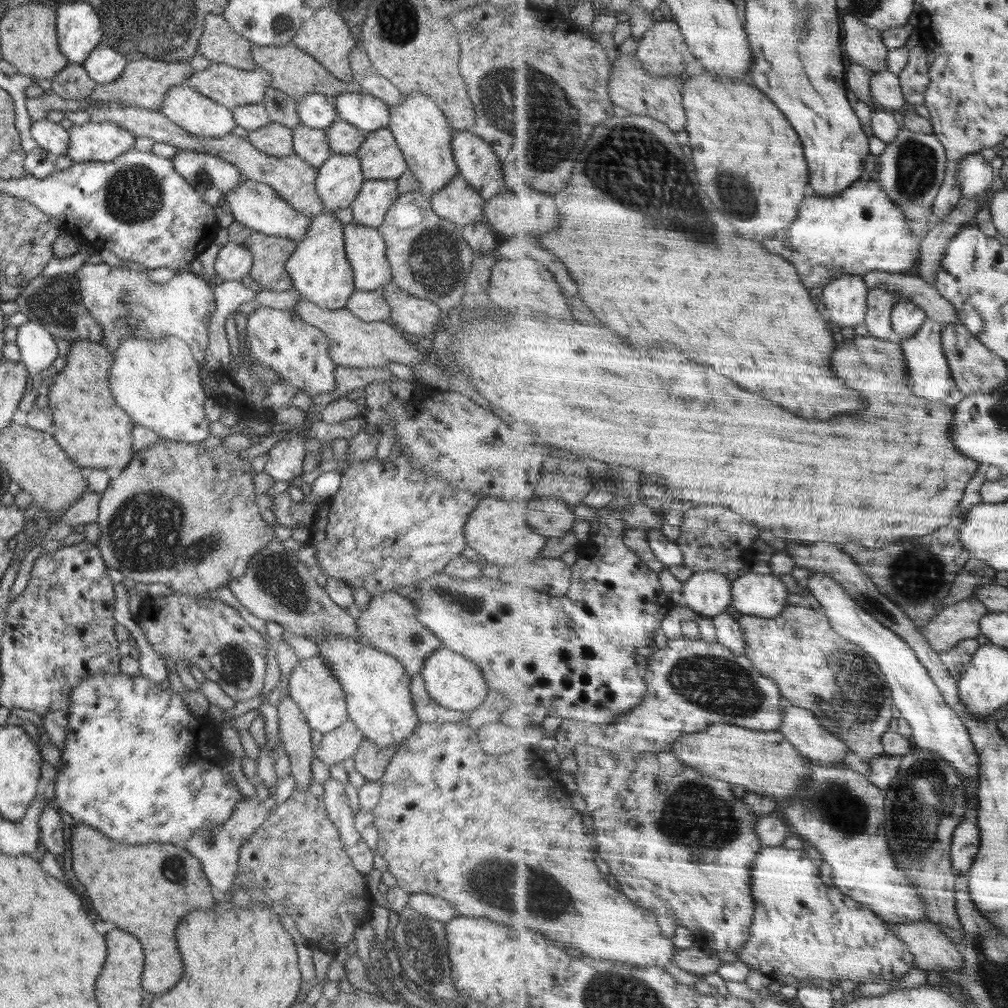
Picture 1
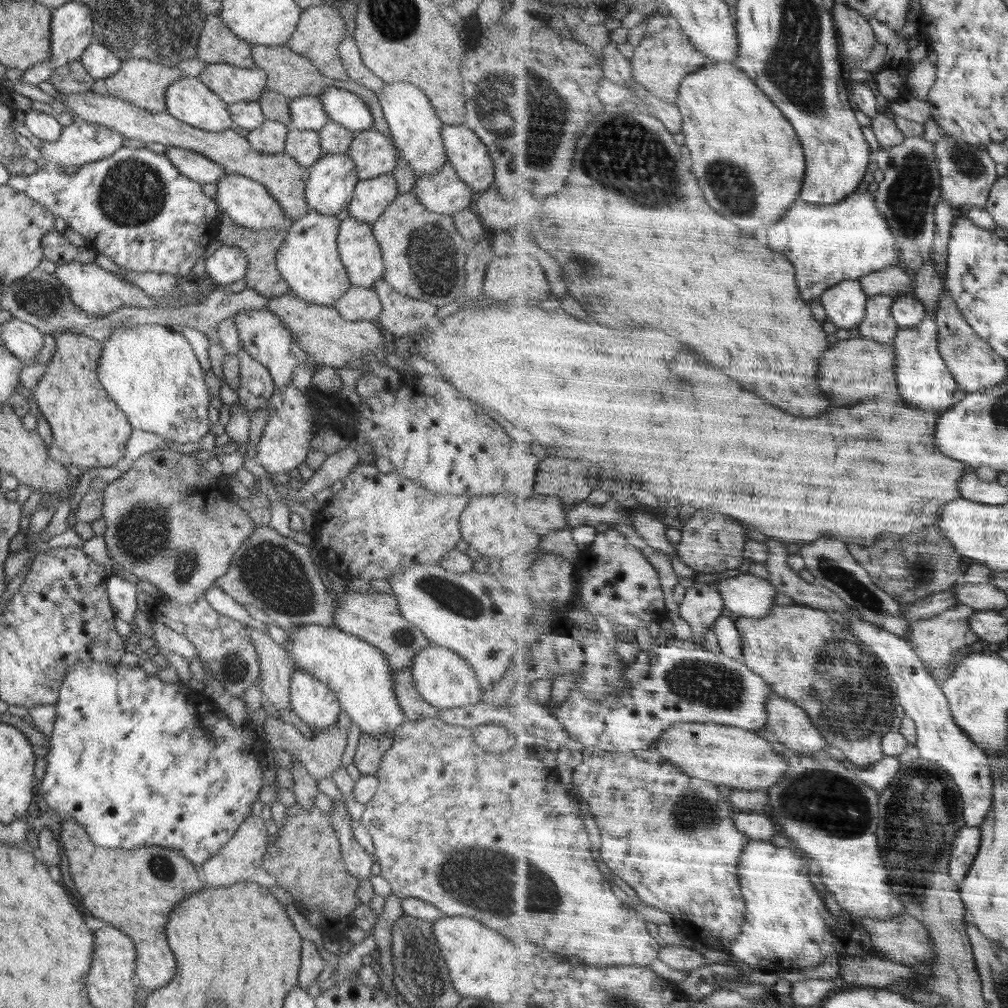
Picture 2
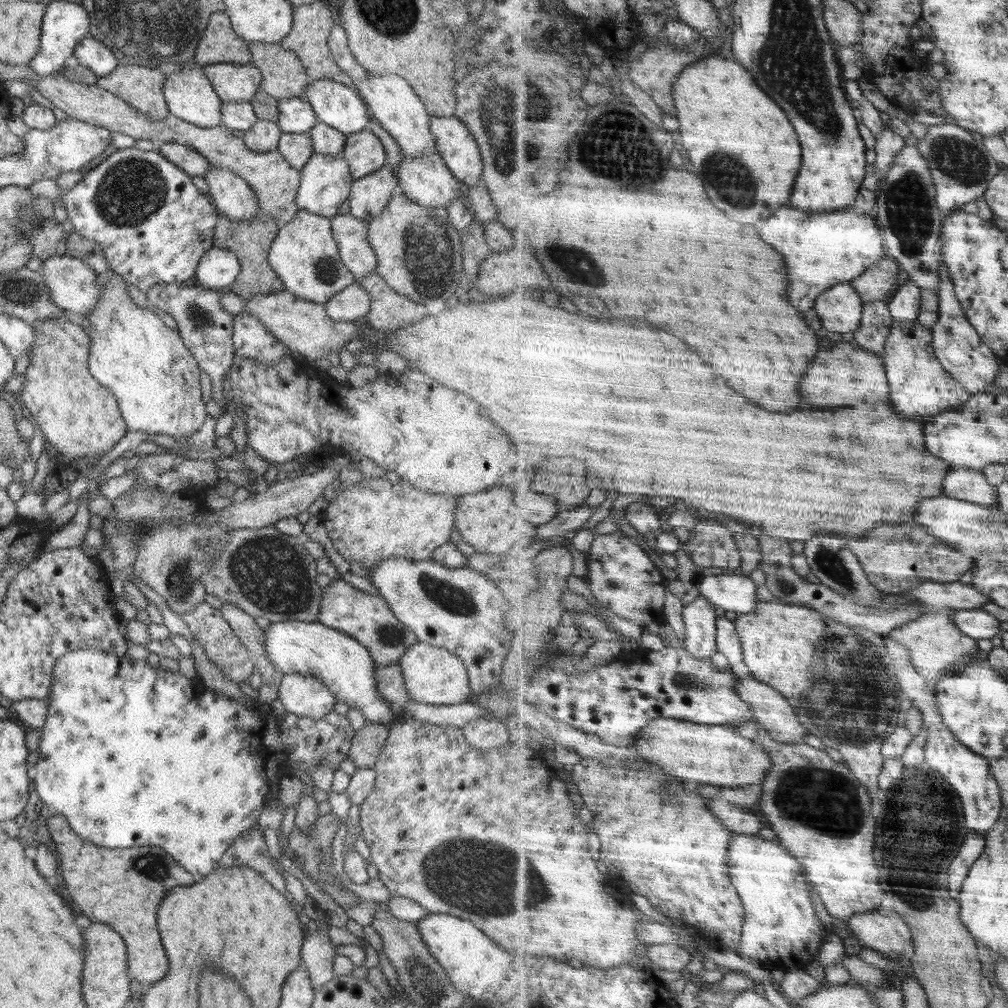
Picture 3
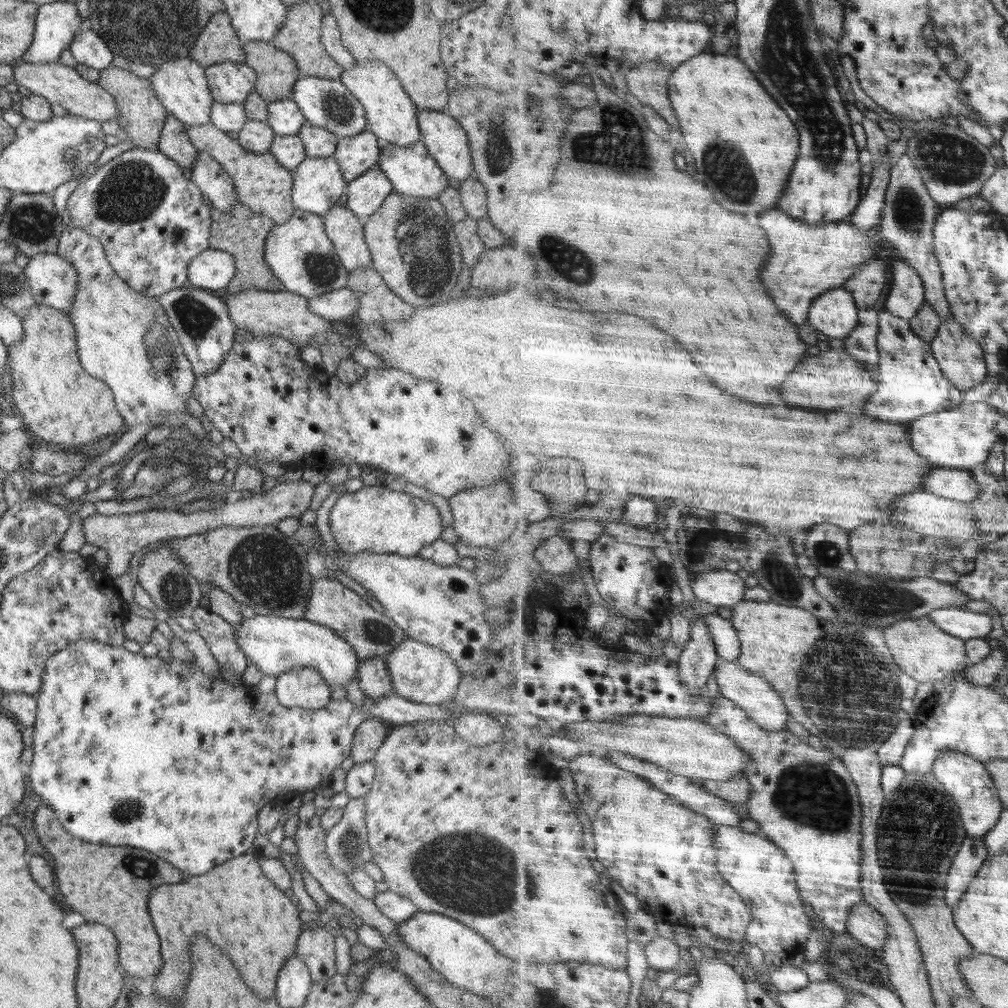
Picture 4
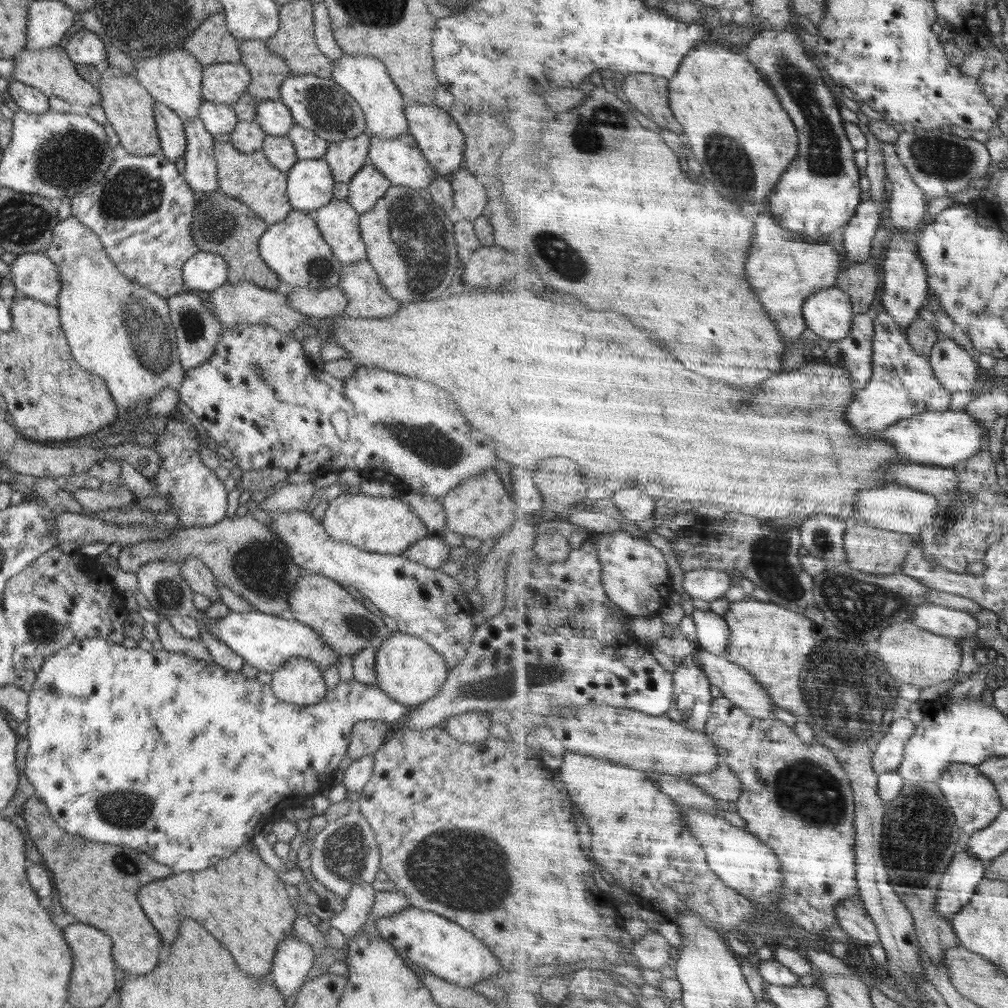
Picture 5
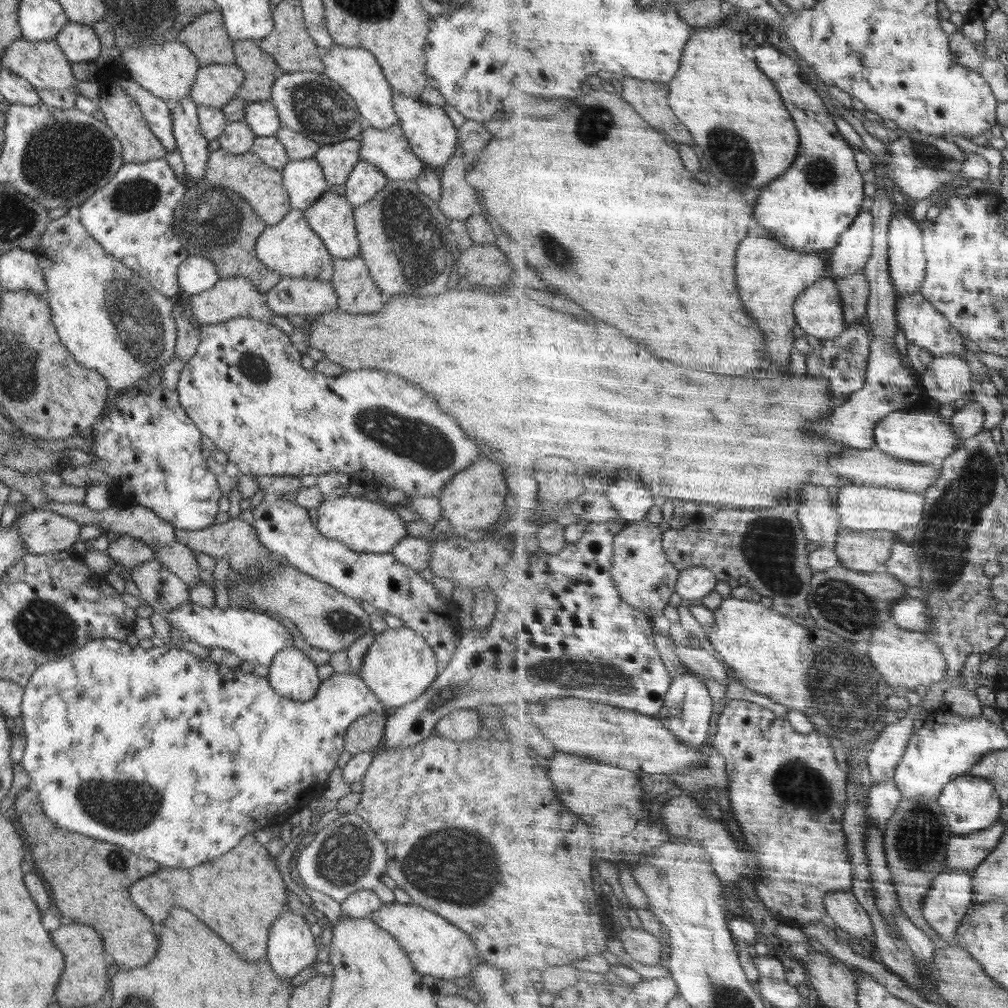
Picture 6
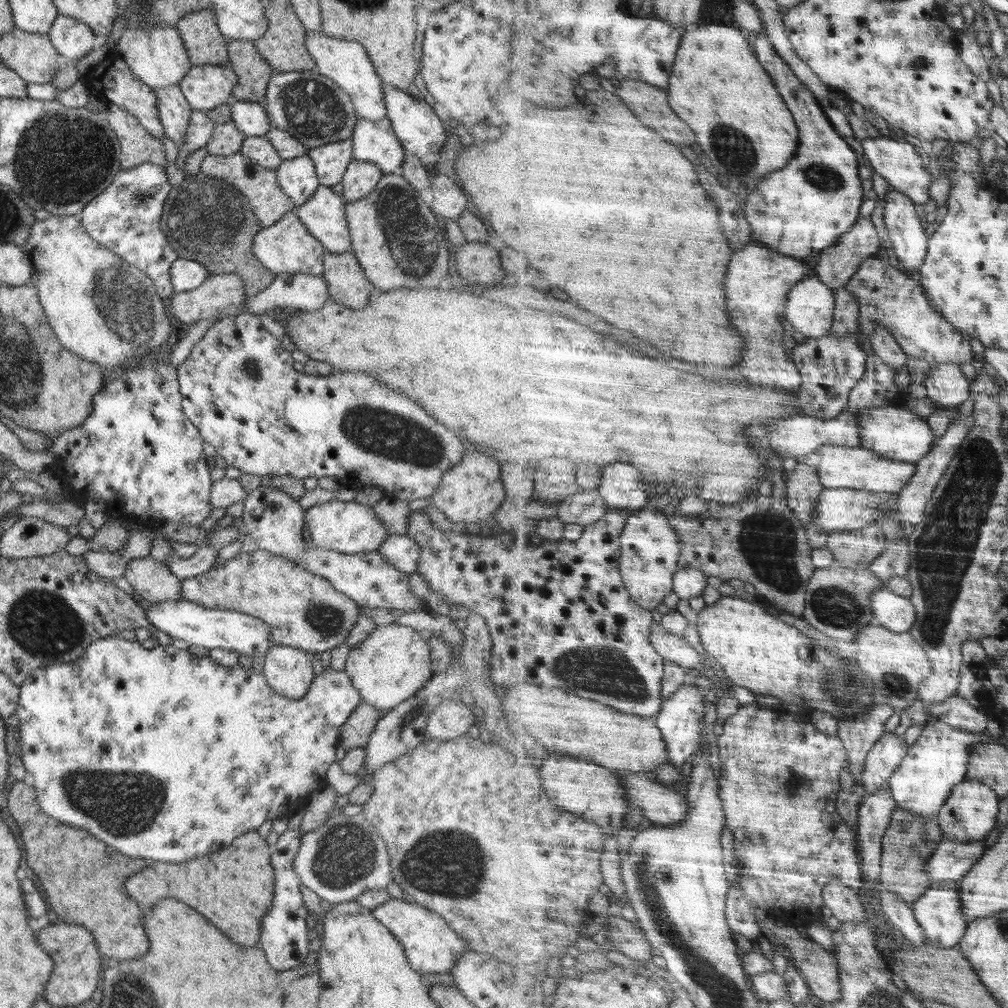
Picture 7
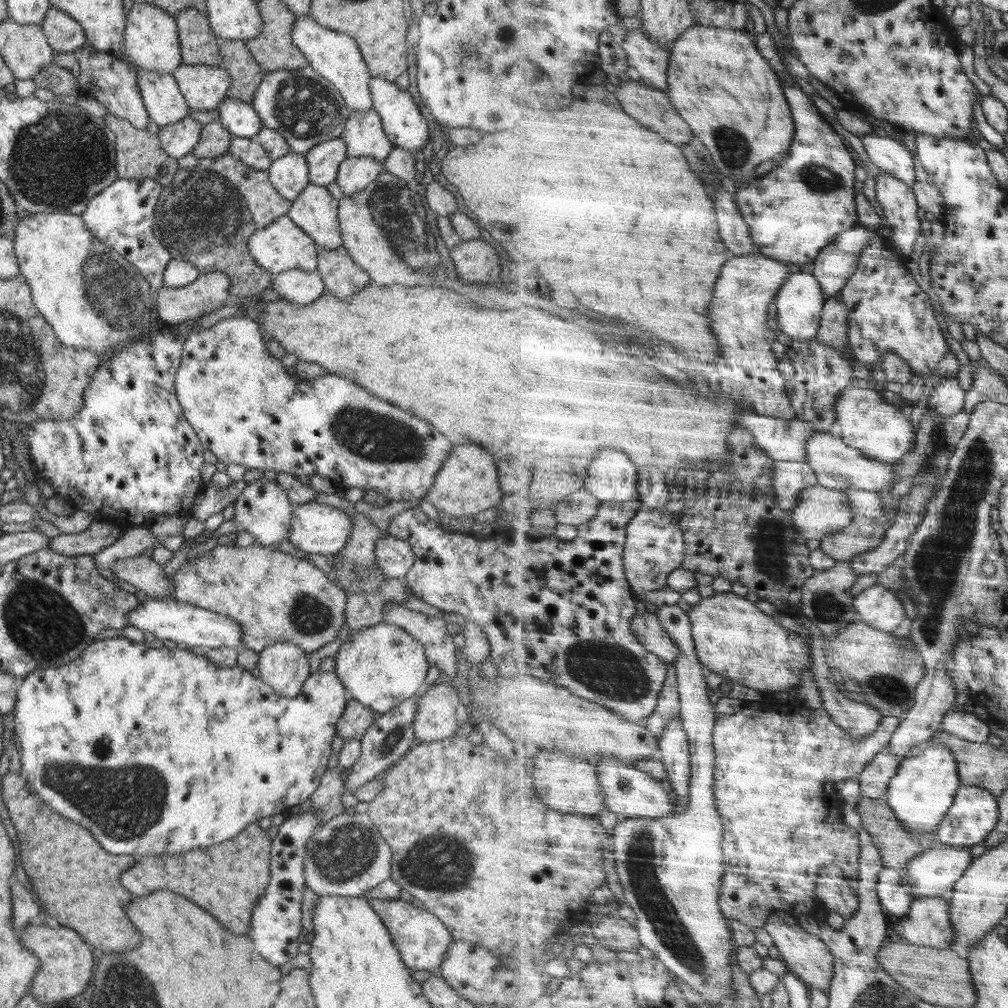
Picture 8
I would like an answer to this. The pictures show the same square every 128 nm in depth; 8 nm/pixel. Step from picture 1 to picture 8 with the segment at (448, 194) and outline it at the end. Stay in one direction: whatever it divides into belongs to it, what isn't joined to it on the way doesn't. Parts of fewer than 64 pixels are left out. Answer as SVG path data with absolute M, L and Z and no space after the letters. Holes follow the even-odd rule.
M352 111L340 136L346 142L347 157L374 158L381 163L390 156L395 144L382 129L376 111Z

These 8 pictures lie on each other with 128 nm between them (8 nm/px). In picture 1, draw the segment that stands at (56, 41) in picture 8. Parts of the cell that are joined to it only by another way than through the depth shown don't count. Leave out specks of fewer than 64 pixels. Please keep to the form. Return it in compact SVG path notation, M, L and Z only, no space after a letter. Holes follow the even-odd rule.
M99 44L88 54L81 65L94 82L104 85L114 82L124 72L128 61L122 53Z

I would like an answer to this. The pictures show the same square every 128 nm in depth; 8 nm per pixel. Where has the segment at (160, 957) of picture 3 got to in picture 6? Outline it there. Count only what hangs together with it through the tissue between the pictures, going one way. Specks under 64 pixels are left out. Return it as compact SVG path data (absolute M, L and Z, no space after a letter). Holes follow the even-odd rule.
M34 789L18 793L14 808L28 836L36 866L48 880L60 912L98 930L104 938L105 952L111 962L128 969L146 966L158 950L158 936L154 931L156 924L134 906L128 888L136 880L159 872L162 867L158 862L143 859L122 846L98 842L56 826L46 817L42 801Z

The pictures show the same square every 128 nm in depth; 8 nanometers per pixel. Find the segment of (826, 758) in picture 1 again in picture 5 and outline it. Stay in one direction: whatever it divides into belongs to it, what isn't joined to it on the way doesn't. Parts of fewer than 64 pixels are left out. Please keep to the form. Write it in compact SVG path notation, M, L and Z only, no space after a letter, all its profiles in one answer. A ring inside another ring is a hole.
M705 649L698 652L696 659L700 661L713 684L738 706L762 720L774 716L777 704L770 691L746 667L732 662L728 656L718 656Z

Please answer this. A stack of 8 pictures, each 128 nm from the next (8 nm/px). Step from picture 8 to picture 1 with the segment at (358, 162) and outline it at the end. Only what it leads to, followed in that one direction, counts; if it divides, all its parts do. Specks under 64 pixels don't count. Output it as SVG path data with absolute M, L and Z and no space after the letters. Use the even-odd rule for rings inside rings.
M365 179L350 206L354 222L377 229L399 195L395 180Z

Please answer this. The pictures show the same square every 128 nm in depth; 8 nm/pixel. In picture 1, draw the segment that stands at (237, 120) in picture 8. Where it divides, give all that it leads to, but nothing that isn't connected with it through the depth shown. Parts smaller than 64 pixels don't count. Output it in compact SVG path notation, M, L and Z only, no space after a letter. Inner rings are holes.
M316 93L306 95L296 104L301 124L312 128L327 129L339 118L334 104L333 97Z

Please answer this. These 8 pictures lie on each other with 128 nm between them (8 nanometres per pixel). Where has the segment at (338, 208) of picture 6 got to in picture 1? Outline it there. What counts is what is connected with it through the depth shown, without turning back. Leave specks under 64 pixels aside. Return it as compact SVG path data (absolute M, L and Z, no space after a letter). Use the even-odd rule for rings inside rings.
M352 221L343 226L343 235L344 251L354 269L356 289L374 291L392 283L384 237L378 229Z

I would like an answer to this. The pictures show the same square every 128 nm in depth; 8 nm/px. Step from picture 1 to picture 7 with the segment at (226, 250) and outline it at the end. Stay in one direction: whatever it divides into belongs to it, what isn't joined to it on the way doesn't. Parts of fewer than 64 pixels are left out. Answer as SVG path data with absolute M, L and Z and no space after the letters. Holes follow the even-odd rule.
M182 255L174 260L170 268L170 279L175 292L196 290L210 275L211 272L201 262L184 258Z

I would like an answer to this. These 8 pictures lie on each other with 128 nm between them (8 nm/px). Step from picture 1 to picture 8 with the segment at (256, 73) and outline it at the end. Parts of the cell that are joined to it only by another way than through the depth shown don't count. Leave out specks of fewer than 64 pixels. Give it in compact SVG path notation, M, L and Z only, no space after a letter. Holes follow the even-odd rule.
M180 64L173 74L190 109L217 109L232 84L230 73L222 66Z

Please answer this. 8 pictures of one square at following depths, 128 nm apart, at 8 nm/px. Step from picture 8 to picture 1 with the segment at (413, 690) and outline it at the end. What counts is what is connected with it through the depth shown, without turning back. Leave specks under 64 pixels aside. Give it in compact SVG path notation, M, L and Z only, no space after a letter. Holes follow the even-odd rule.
M444 646L434 650L424 660L420 675L424 679L426 691L436 703L444 706L444 708L459 710L467 714L480 706L490 691L478 665L474 664L469 658L464 658L461 654Z

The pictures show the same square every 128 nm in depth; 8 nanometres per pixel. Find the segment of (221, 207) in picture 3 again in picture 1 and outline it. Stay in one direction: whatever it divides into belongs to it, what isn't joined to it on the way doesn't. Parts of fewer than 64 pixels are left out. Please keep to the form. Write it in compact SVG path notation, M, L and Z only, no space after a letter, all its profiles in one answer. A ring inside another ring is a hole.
M245 179L238 188L234 188L230 194L223 195L222 204L228 212L231 212L236 222L269 235L286 237L293 241L299 241L306 236L308 226L312 219L296 211L290 203L286 202L278 193L267 184Z

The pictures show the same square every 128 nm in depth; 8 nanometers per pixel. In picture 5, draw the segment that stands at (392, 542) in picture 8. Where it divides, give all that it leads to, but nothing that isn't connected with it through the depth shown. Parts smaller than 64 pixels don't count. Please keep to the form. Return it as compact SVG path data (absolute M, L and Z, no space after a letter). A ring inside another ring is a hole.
M431 535L410 544L403 554L414 562L436 569L450 560L450 547L442 541L441 536Z

